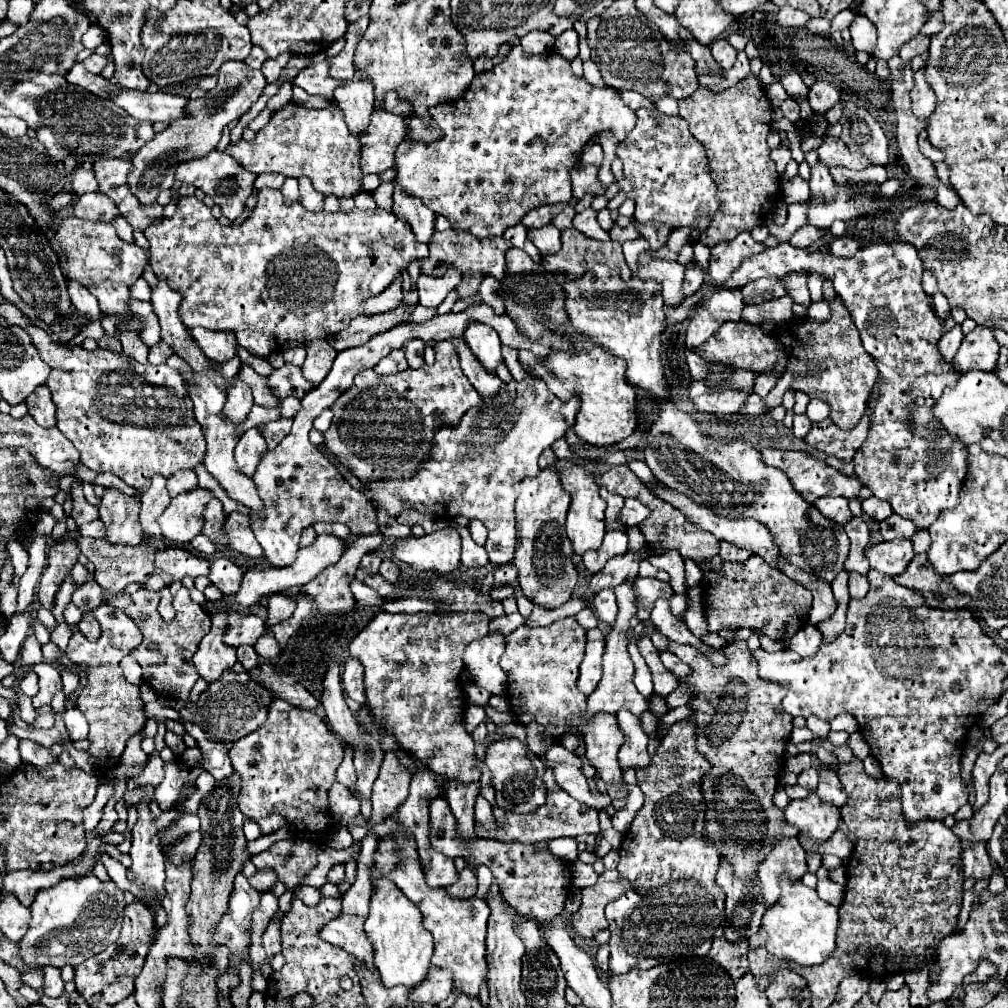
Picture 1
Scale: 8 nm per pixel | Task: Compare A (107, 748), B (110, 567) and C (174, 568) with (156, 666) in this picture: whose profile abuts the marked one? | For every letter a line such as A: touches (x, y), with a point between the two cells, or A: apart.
A: touches (131, 620)
B: touches (114, 594)
C: touches (149, 589)

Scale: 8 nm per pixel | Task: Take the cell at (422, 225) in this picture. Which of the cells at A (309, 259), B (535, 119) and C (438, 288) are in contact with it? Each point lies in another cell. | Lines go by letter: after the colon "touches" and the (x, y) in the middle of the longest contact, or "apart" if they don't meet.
A: touches (409, 228)
B: touches (419, 200)
C: apart

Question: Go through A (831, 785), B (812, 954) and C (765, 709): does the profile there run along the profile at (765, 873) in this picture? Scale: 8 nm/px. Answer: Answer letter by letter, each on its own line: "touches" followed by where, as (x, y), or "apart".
A: apart
B: touches (780, 888)
C: touches (771, 849)

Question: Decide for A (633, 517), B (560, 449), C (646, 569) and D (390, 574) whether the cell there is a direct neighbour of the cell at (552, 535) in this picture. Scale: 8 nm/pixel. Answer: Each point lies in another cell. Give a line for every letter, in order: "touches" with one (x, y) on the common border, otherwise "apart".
A: apart
B: touches (566, 458)
C: apart
D: apart

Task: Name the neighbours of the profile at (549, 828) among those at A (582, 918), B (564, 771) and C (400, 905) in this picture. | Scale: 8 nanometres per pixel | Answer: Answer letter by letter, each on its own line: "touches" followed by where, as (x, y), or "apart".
A: apart
B: touches (570, 794)
C: apart

